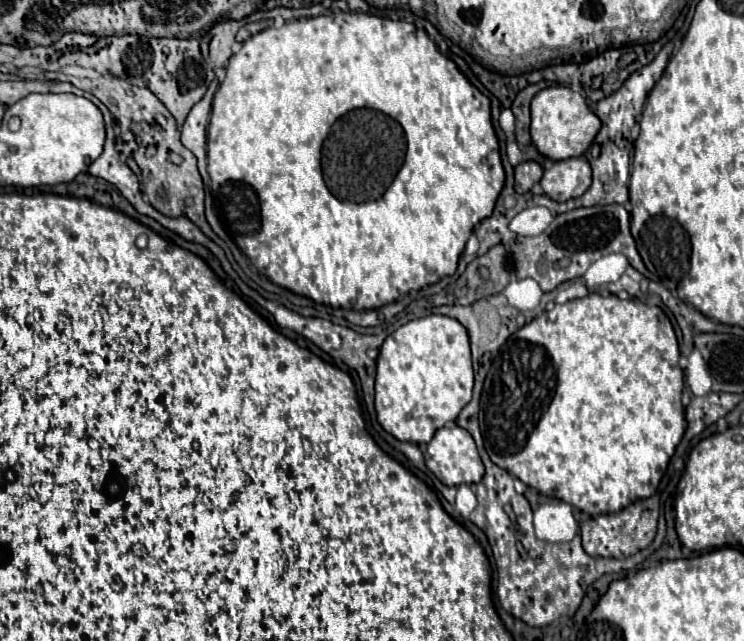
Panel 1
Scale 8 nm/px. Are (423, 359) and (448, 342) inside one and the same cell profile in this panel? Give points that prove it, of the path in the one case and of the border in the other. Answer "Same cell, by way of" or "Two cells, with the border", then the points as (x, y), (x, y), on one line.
Same cell, by way of (438, 356)

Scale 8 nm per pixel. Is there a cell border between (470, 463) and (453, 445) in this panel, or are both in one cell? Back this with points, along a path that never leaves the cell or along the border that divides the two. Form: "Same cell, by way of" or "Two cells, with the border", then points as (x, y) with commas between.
Same cell, by way of (459, 457)

